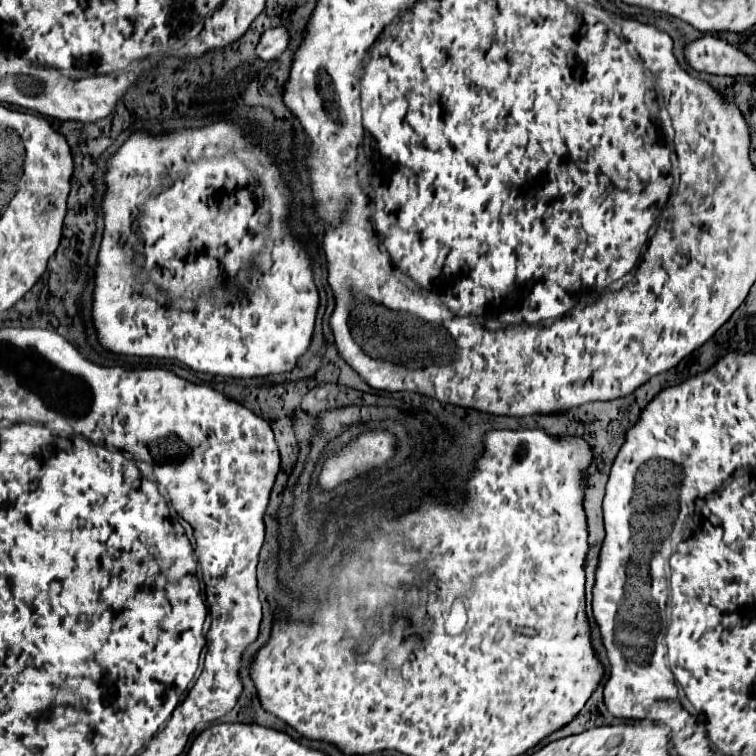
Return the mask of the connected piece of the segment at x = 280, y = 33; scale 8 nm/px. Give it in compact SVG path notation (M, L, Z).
M282 28L266 30L256 46L256 56L262 60L274 60L280 56L288 46L288 32Z

